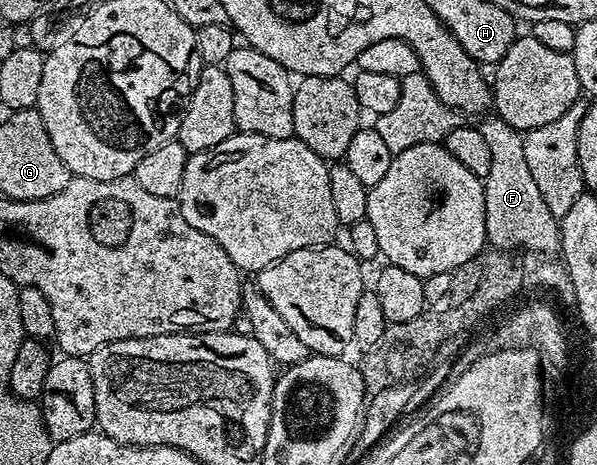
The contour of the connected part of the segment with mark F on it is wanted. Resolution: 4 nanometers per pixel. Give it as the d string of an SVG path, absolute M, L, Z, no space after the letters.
M496 115L482 116L479 128L483 139L487 139L487 147L491 147L493 158L505 157L505 173L494 171L488 173L483 179L488 244L494 250L556 254L561 244L559 219L555 215L551 215L551 210L547 208L543 195L539 195L539 186L535 184L531 170L527 167L527 158L523 152L525 133L511 127L503 118Z

